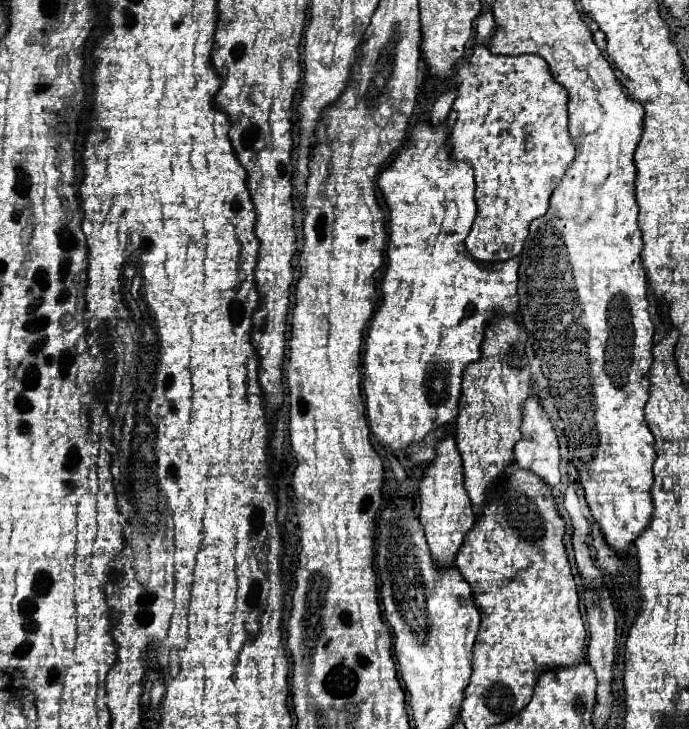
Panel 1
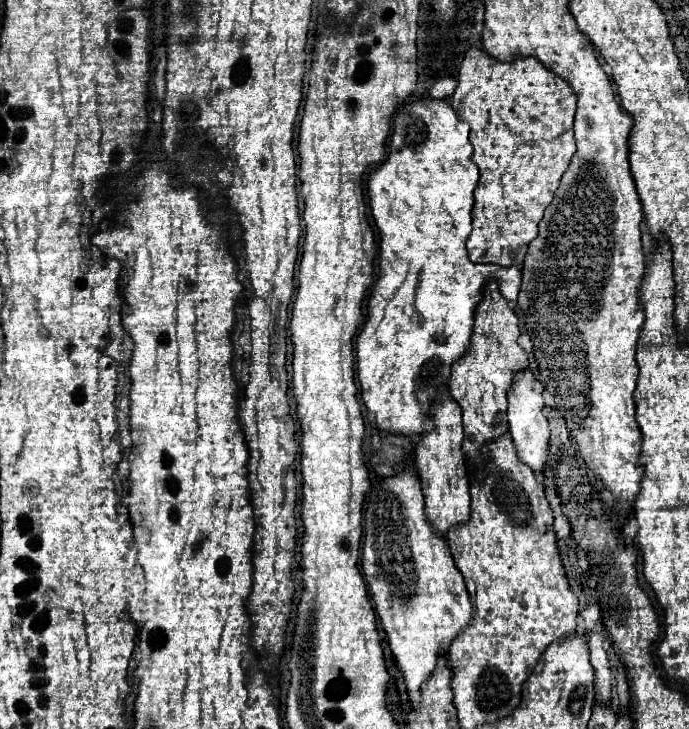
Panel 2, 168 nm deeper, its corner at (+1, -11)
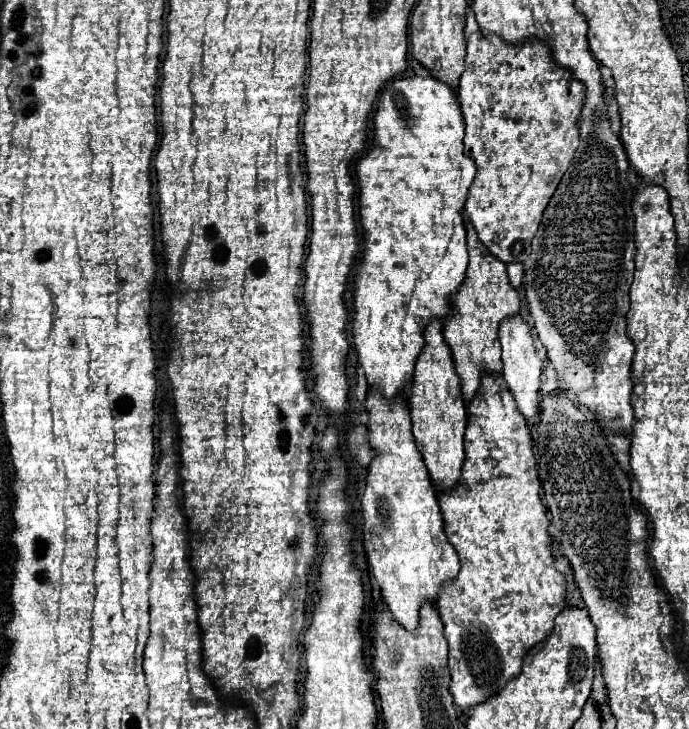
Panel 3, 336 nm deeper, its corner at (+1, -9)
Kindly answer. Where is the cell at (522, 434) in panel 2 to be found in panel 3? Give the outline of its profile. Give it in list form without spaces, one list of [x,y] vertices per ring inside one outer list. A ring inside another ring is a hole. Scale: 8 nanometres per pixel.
[[[514,314],[514,316],[508,316],[500,322],[498,336],[500,336],[500,342],[502,342],[502,362],[504,362],[502,374],[504,374],[504,380],[508,382],[508,388],[514,394],[518,410],[524,414],[528,426],[534,428],[538,418],[540,418],[540,414],[538,414],[538,404],[542,400],[540,374],[542,374],[544,362],[534,352],[534,340],[532,340],[532,334],[530,334],[530,326],[522,320],[520,314]]]

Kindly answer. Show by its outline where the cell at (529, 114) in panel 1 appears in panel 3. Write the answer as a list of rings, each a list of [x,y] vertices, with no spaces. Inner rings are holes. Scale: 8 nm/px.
[[[498,34],[468,36],[466,68],[460,78],[458,98],[466,122],[464,154],[474,160],[478,172],[468,192],[466,212],[478,232],[480,242],[502,262],[524,262],[530,256],[530,242],[538,232],[542,214],[570,166],[580,144],[578,120],[586,100],[586,88],[576,76],[552,60],[546,42],[530,38],[522,44],[508,44]]]

